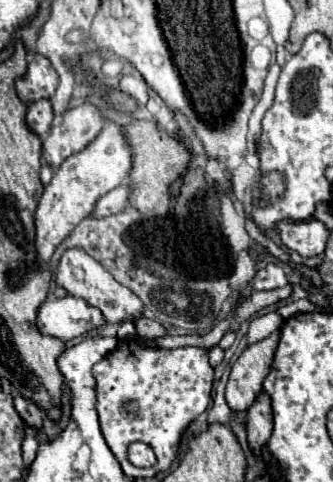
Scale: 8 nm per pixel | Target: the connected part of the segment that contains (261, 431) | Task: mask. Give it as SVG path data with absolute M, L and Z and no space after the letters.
M260 393L256 397L256 403L248 409L246 431L248 431L248 445L252 453L260 457L262 445L270 439L270 433L272 433L272 409L264 393Z

